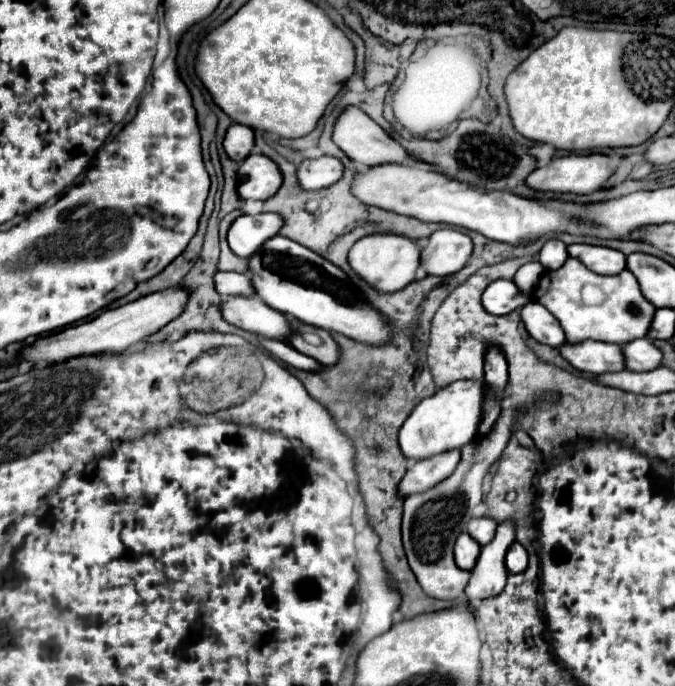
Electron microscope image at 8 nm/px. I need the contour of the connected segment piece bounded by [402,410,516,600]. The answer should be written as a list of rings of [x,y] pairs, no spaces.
[[[504,410],[492,428],[492,434],[484,436],[480,442],[470,442],[470,446],[462,448],[462,460],[454,474],[434,486],[424,494],[414,494],[404,500],[404,520],[402,520],[402,540],[408,564],[414,572],[418,584],[430,598],[438,600],[456,600],[464,594],[470,572],[460,570],[454,564],[454,542],[466,530],[474,506],[482,502],[482,478],[492,462],[496,462],[504,450],[504,442],[508,442],[508,430],[516,414],[512,410]]]

